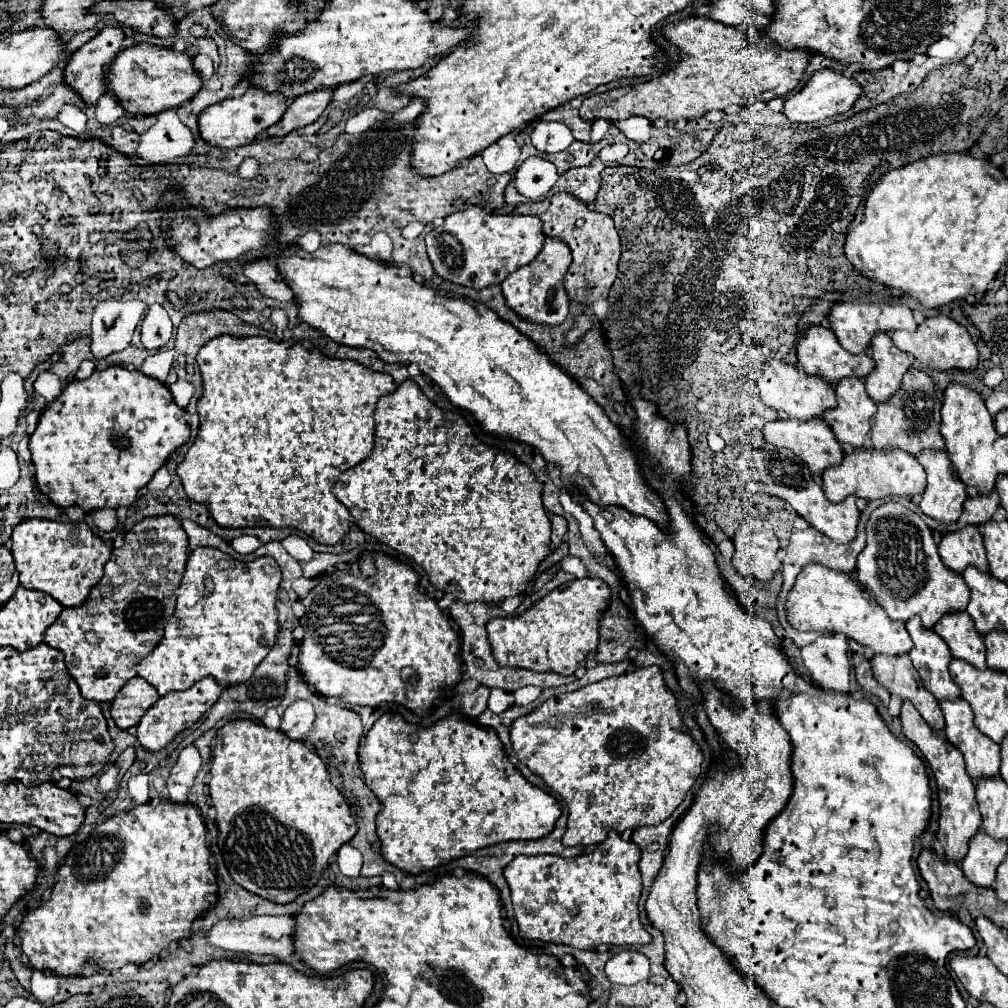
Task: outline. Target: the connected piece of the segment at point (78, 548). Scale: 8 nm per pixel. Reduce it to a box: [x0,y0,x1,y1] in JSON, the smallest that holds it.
[11,518,111,606]

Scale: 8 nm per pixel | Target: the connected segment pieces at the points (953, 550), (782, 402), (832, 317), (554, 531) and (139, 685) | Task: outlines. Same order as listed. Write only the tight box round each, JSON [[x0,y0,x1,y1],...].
[[939,526,987,572],[757,358,835,420],[829,300,917,354],[551,514,567,548],[111,676,159,730]]

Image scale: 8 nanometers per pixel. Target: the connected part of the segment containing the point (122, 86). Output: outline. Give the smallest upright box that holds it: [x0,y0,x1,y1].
[107,42,201,114]

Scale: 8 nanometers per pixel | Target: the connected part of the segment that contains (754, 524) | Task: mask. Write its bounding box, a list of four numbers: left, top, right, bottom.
[731,520,779,582]

